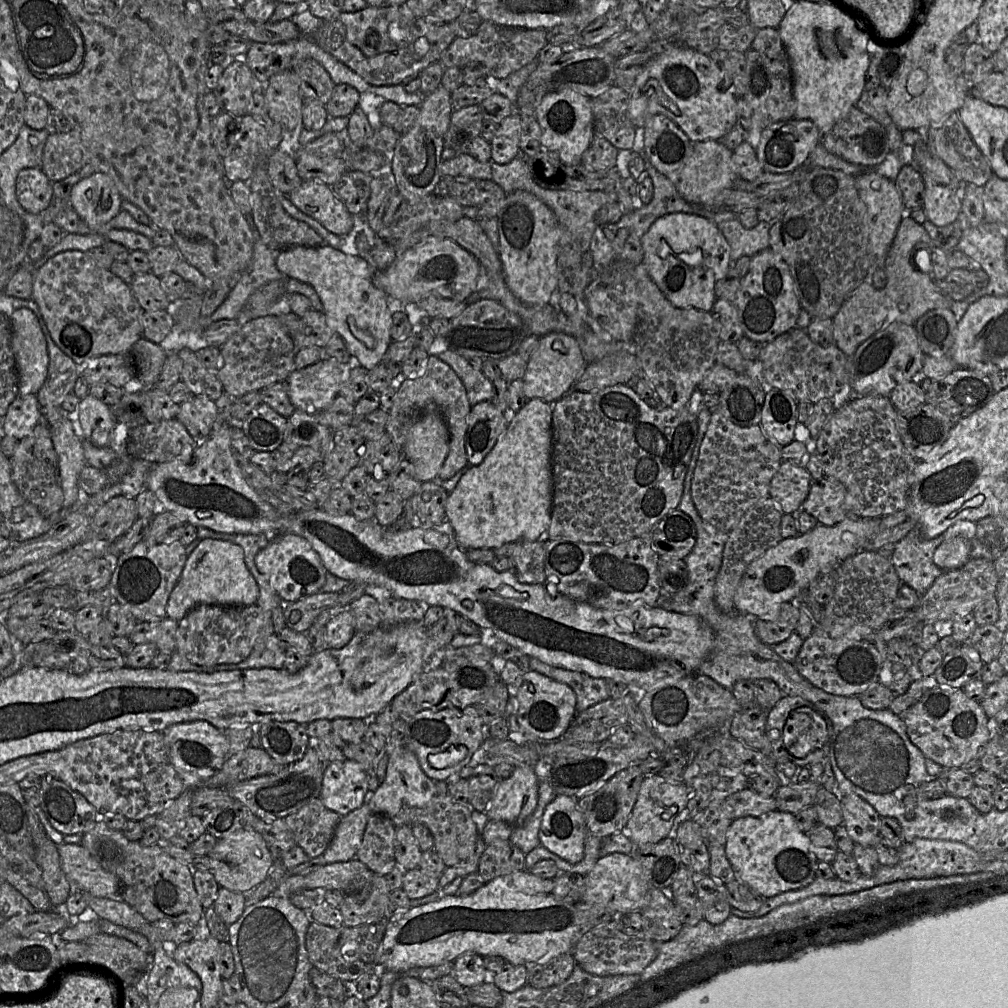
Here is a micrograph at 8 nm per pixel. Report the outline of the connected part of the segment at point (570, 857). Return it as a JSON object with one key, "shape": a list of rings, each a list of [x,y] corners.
{"shape":[[[559,795],[546,807],[539,829],[540,845],[569,863],[577,863],[584,856],[584,843],[587,834],[583,814],[579,810],[577,799]]]}

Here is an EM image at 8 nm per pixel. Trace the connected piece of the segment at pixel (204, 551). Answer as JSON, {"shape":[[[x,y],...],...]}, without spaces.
{"shape":[[[204,539],[187,557],[181,577],[169,596],[166,615],[179,622],[198,605],[250,606],[257,603],[258,597],[259,587],[246,566],[243,549],[228,541]]]}

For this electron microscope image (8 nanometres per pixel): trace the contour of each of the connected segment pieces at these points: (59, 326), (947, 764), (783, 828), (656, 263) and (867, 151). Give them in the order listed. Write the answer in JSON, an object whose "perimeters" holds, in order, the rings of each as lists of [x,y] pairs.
{"perimeters":[[[[79,250],[59,252],[49,257],[42,265],[36,267],[33,278],[32,299],[37,303],[55,344],[80,368],[84,367],[90,361],[104,355],[128,355],[131,353],[134,344],[143,337],[142,315],[144,310],[136,300],[130,286],[109,269],[101,267],[89,252]]],[[[939,684],[928,689],[902,714],[902,719],[911,742],[926,758],[943,768],[960,768],[972,759],[979,759],[990,739],[989,717],[980,703],[970,699],[962,688]]],[[[775,810],[759,817],[746,816],[732,820],[726,834],[725,851],[735,874],[765,898],[799,890],[816,878],[818,860],[811,850],[810,838],[799,828],[795,815],[790,812]]],[[[670,213],[658,218],[641,238],[643,263],[652,281],[675,307],[711,312],[715,285],[730,266],[729,244],[711,220],[692,213]]],[[[856,105],[836,122],[828,133],[821,135],[820,143],[830,153],[869,168],[875,168],[879,165],[890,151],[884,127],[874,118],[862,112]]]]}

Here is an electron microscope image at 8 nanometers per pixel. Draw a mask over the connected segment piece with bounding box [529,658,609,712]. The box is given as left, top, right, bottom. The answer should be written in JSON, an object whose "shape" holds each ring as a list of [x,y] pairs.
{"shape":[[[530,658],[529,667],[531,671],[569,686],[576,696],[577,712],[584,711],[609,699],[607,681],[604,679],[593,678],[581,672],[552,666],[536,658]]]}

